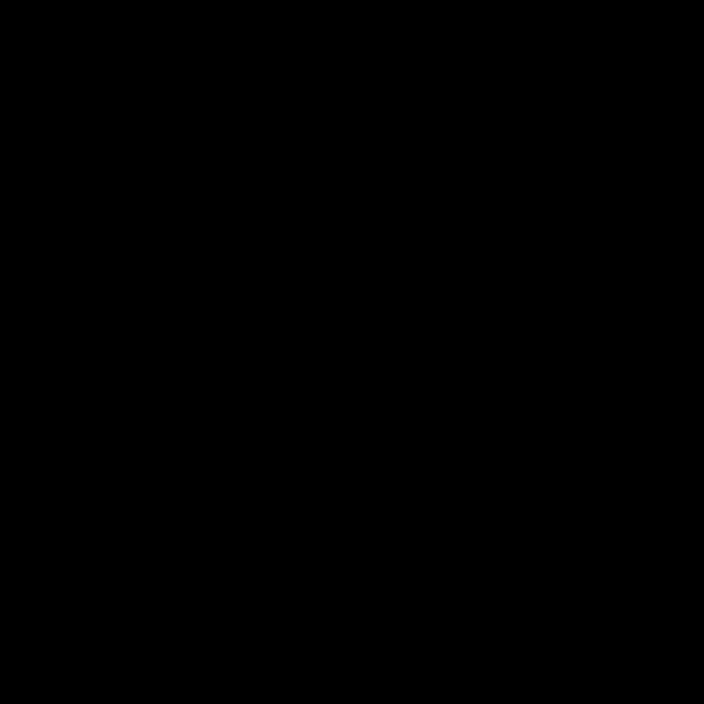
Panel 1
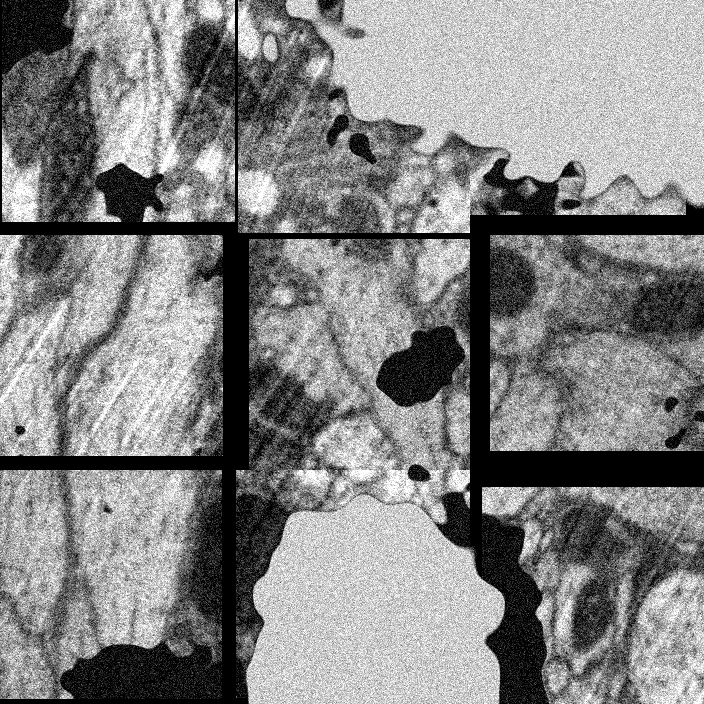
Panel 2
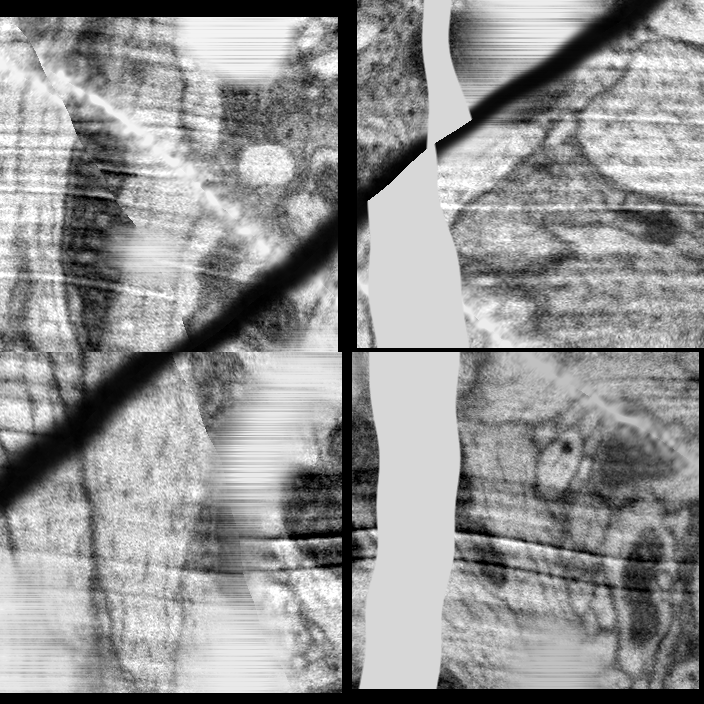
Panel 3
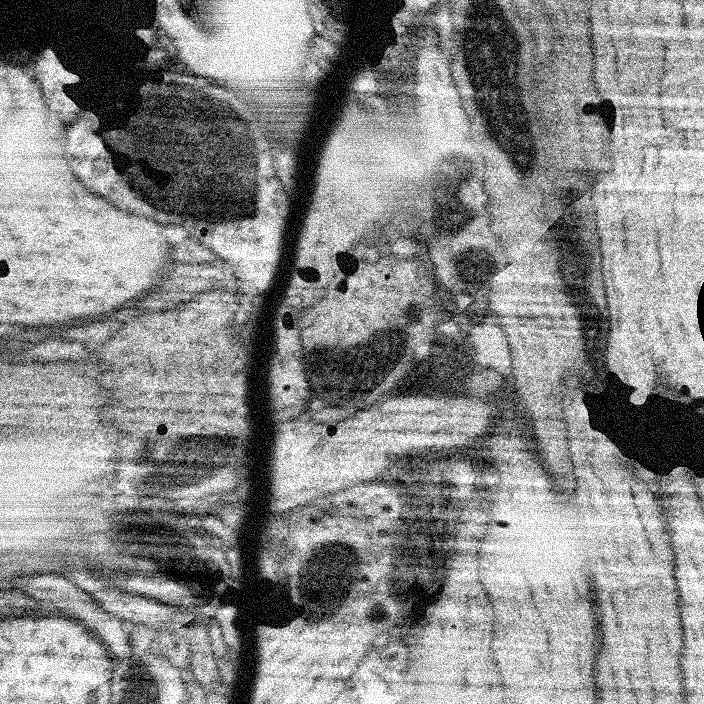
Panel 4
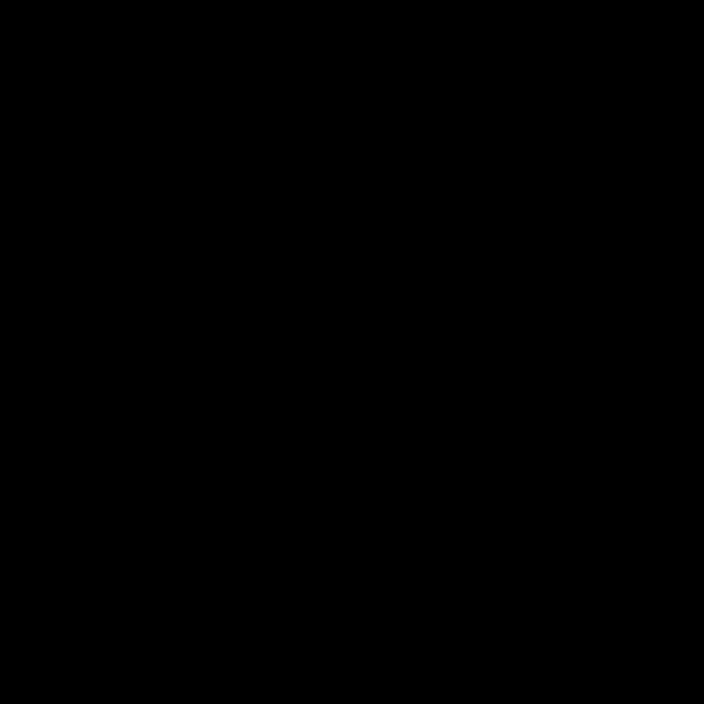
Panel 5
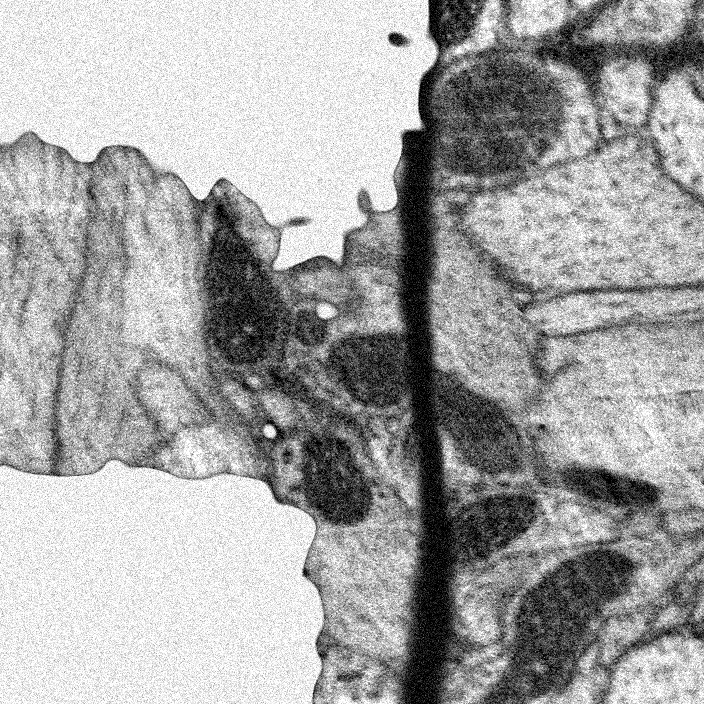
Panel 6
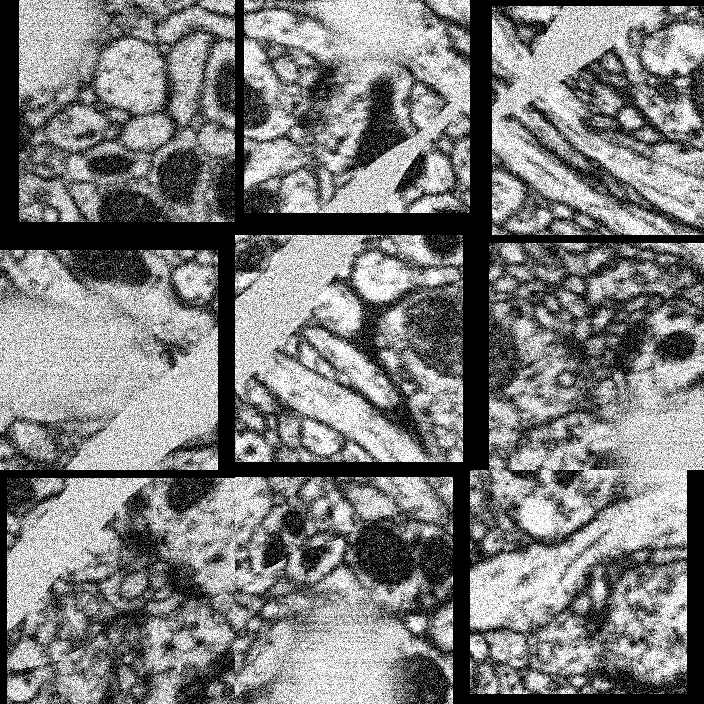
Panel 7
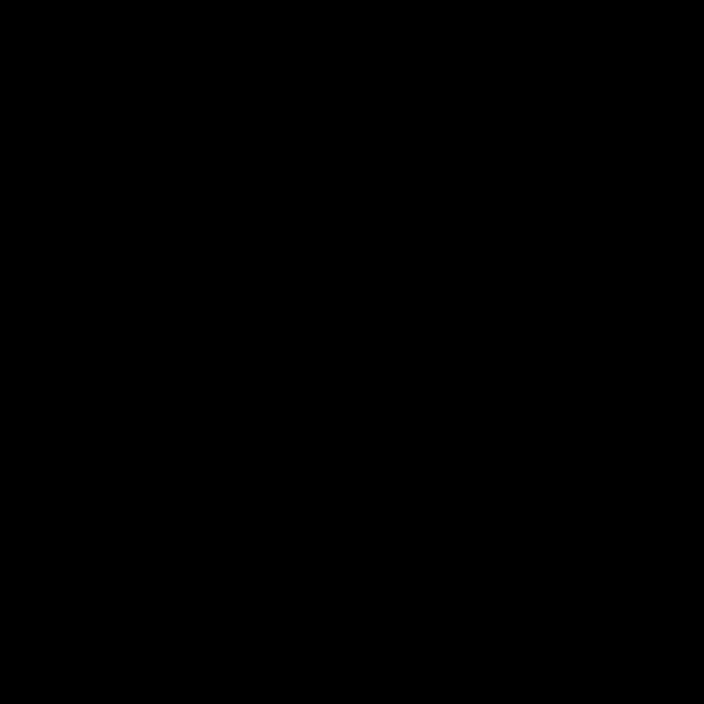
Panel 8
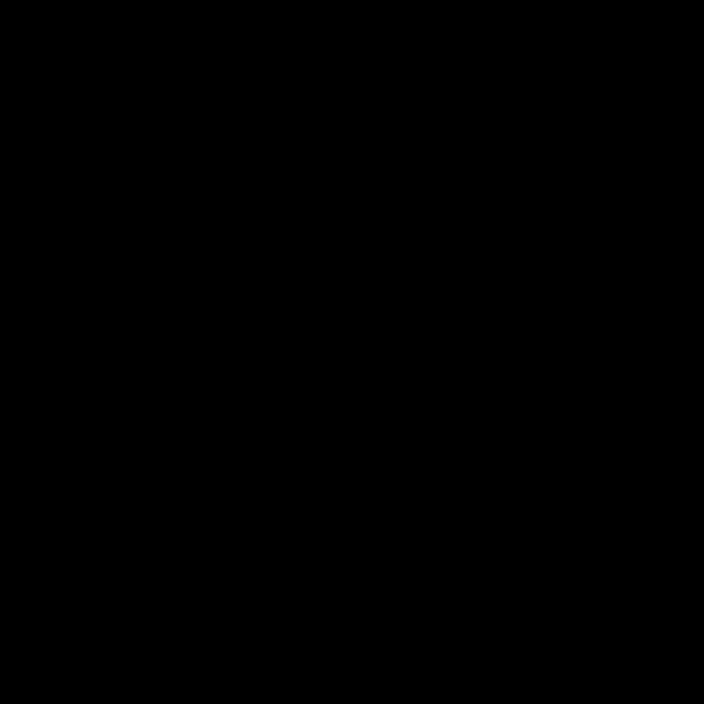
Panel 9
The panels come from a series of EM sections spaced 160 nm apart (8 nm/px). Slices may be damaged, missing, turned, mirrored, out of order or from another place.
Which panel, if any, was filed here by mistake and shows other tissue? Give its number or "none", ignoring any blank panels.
7

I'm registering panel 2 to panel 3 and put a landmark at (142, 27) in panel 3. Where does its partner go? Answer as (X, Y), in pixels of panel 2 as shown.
(121, 67)

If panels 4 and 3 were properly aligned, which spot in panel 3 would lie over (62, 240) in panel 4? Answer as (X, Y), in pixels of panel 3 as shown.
(657, 136)

